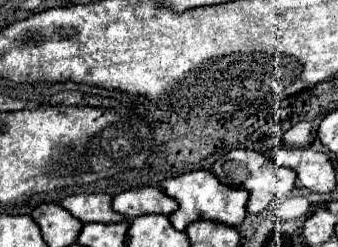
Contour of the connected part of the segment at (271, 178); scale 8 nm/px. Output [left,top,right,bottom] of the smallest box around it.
[212,149,296,213]

